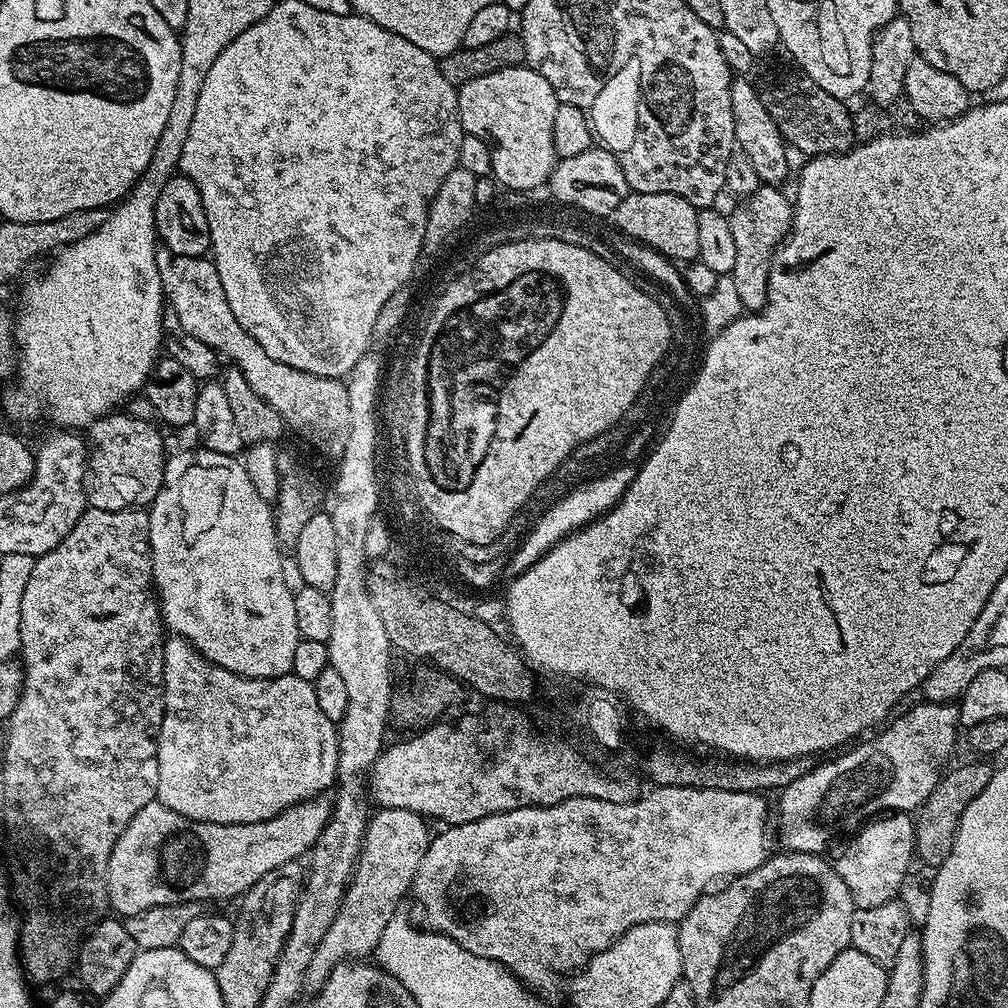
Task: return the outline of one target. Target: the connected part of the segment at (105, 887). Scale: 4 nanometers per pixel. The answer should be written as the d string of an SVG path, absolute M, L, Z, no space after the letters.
M85 508L82 518L74 522L74 530L54 546L46 554L37 556L34 559L34 570L30 570L30 582L26 584L26 594L22 596L22 622L20 623L20 650L19 655L22 657L24 666L24 689L22 698L14 710L12 719L7 721L8 728L8 749L4 752L4 780L2 786L6 790L6 806L2 810L2 816L8 819L8 844L12 847L12 864L10 863L10 880L14 885L14 896L20 899L20 908L24 911L24 920L19 921L20 925L20 946L18 955L23 971L26 973L29 981L37 980L40 984L48 984L51 980L56 980L59 976L64 976L75 965L76 953L80 950L80 941L84 939L86 933L92 925L97 923L105 915L104 911L110 908L110 887L108 875L110 874L110 856L112 848L118 842L118 838L130 826L130 822L147 804L153 803L157 799L156 791L160 785L160 774L158 772L158 754L156 753L156 740L160 736L160 727L164 718L164 642L166 639L166 625L164 617L160 611L160 602L158 593L154 587L154 567L153 559L150 555L148 546L148 515L144 510L135 508L123 508L122 510L98 510L97 508Z

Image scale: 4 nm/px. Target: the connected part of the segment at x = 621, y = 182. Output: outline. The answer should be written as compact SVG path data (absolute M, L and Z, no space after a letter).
M593 146L582 154L563 157L557 163L547 187L552 188L554 199L564 204L573 204L584 212L593 212L596 216L615 213L618 202L622 202L622 198L630 191L619 156L603 146Z

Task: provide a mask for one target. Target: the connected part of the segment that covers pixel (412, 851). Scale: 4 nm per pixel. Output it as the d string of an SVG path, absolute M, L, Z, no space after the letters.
M386 808L371 813L368 827L364 836L363 848L360 851L358 863L355 865L351 883L344 893L344 898L337 910L337 916L330 922L330 928L326 930L325 937L314 950L314 956L310 959L309 968L305 970L304 979L307 987L313 990L323 988L328 980L328 975L342 963L349 959L351 952L375 953L378 942L382 938L382 930L386 930L386 922L401 907L400 899L409 895L412 887L412 879L416 876L418 866L422 866L422 858L428 849L430 831L429 821L421 813L411 812L408 808Z

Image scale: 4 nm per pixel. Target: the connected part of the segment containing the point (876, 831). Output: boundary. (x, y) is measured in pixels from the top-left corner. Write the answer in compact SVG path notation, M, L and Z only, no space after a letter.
M903 812L881 815L879 818L869 820L849 840L852 841L849 842L848 849L834 860L834 867L842 882L846 882L857 908L882 906L882 902L897 899L899 892L896 891L903 886L904 879L908 876L908 867L916 856L916 826L913 817Z

